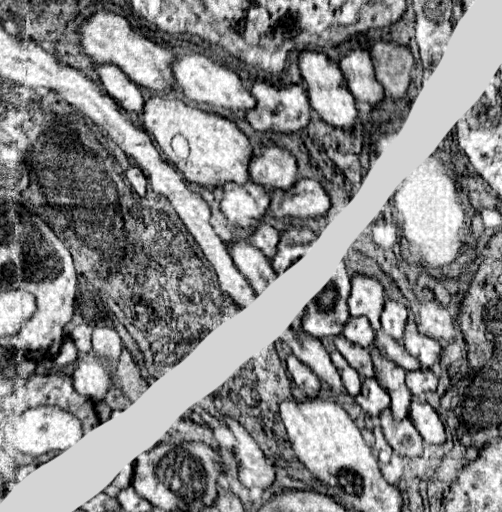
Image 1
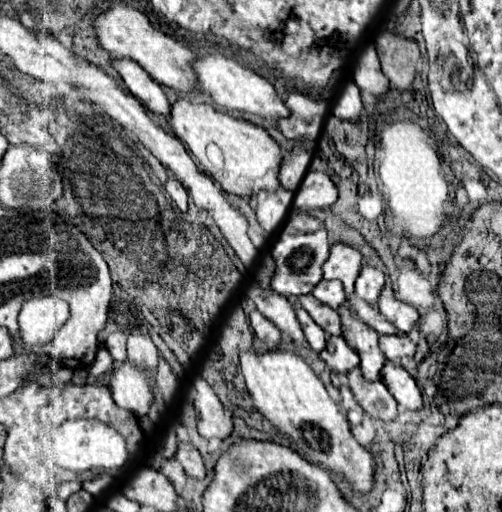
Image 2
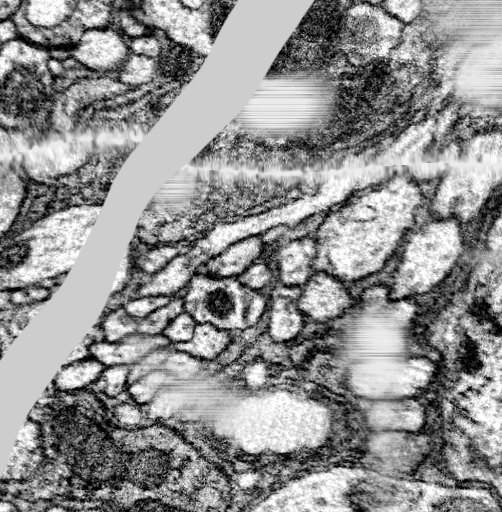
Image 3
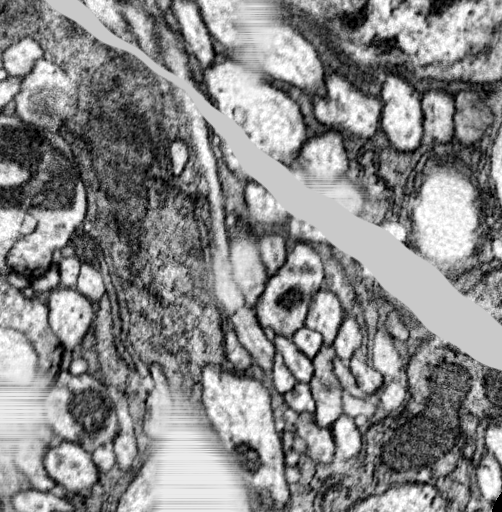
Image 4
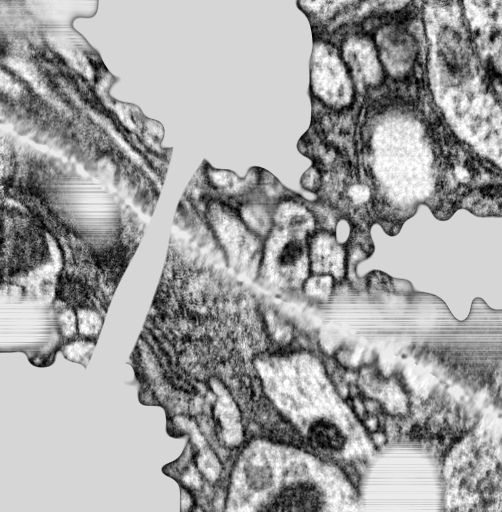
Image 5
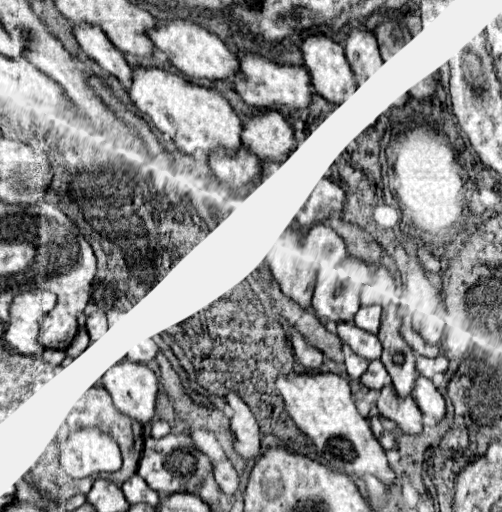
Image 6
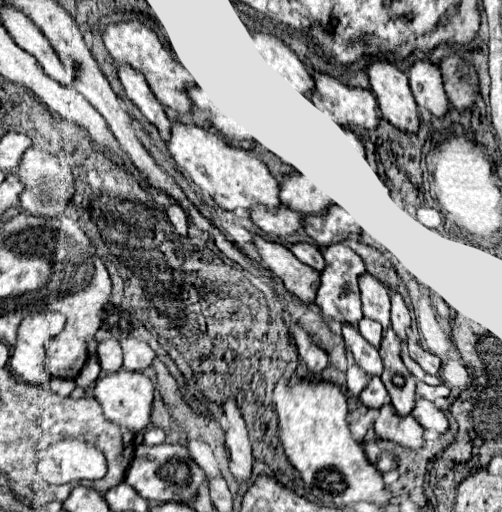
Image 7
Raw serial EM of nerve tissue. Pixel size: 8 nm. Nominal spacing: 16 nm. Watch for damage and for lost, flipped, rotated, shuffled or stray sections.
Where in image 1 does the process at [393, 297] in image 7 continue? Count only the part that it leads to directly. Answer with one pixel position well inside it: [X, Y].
[395, 319]

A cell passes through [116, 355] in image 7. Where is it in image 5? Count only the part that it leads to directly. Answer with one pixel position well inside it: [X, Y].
[67, 319]

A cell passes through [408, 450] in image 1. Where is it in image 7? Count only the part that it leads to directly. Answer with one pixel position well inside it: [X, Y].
[403, 430]

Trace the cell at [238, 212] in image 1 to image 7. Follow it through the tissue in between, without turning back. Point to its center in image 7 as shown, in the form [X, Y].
[279, 221]

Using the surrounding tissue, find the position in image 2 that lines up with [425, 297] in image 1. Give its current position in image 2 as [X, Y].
[405, 267]

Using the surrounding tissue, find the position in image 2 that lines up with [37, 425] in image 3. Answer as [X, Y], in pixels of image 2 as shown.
[462, 416]

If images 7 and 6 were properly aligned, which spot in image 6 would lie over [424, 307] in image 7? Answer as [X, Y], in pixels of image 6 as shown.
[412, 267]

